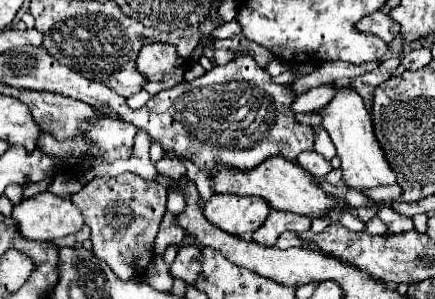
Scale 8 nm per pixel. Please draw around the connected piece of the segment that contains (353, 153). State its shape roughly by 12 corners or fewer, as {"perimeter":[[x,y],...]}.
{"perimeter":[[334,84],[314,112],[356,190],[396,182],[364,100]]}

